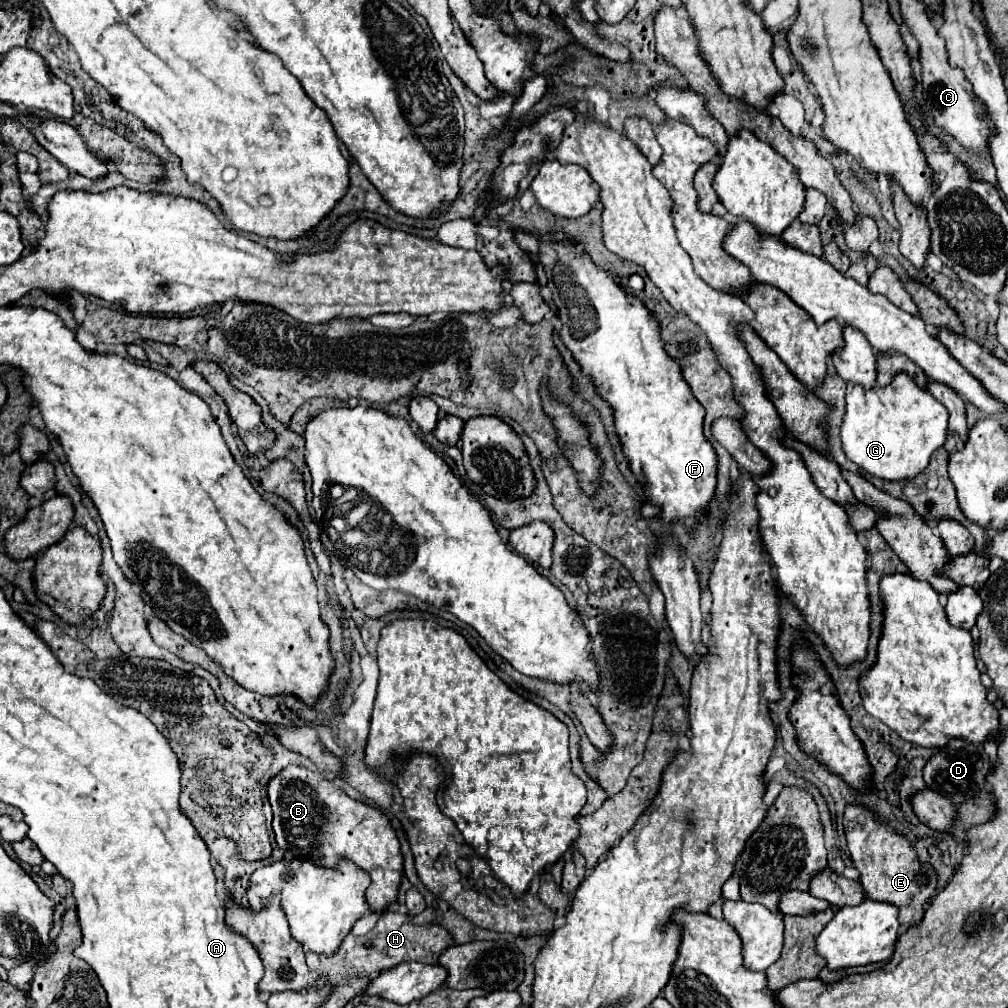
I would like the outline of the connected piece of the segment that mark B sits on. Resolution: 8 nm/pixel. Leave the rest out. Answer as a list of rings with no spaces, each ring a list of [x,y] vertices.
[[[288,766],[274,776],[268,784],[268,800],[274,812],[272,828],[276,842],[284,852],[324,868],[336,868],[344,858],[354,862],[372,878],[366,892],[372,914],[388,912],[390,906],[398,902],[400,884],[404,878],[404,856],[400,850],[400,840],[382,810],[350,798],[344,790],[324,780],[318,772],[302,766]]]

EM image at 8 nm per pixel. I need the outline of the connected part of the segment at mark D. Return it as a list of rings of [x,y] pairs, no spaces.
[[[954,738],[944,748],[938,748],[924,766],[924,782],[930,790],[946,796],[954,806],[982,794],[986,786],[986,776],[992,770],[992,762],[984,752],[982,744]]]

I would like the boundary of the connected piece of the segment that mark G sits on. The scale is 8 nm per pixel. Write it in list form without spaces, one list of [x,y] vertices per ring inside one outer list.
[[[900,374],[888,388],[872,388],[864,392],[862,388],[852,388],[852,392],[846,394],[846,416],[840,428],[842,448],[852,462],[856,462],[864,472],[870,472],[872,476],[880,476],[882,480],[900,482],[900,480],[912,480],[914,476],[922,474],[926,466],[930,464],[930,456],[942,448],[946,440],[946,424],[948,424],[948,412],[946,408],[936,402],[936,398],[930,392],[924,392],[914,380],[908,380],[908,376]]]

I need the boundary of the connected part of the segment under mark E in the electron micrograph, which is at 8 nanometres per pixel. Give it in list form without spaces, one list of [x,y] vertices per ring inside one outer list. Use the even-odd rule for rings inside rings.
[[[848,806],[846,808],[846,812],[844,812],[844,832],[846,832],[846,838],[848,838],[848,850],[850,850],[852,862],[854,862],[854,866],[860,872],[860,884],[862,884],[864,894],[870,900],[886,902],[886,904],[896,906],[898,912],[900,912],[900,924],[902,924],[902,928],[920,926],[920,922],[924,918],[924,902],[926,902],[926,898],[932,896],[932,892],[936,888],[936,872],[928,864],[920,864],[918,862],[918,858],[912,852],[912,846],[908,844],[908,840],[904,840],[902,836],[894,834],[892,828],[880,824],[872,816],[872,812],[868,812],[862,806]]]

